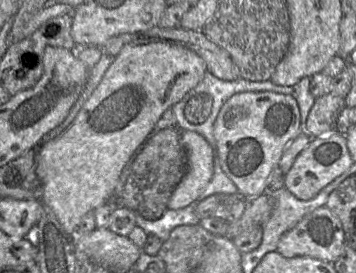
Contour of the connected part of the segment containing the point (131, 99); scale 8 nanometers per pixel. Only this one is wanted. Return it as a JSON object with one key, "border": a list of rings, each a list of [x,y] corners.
{"border":[[[171,43],[126,44],[104,74],[100,84],[84,103],[71,125],[37,149],[36,175],[41,183],[40,202],[49,207],[71,235],[89,211],[114,199],[123,167],[163,113],[178,103],[203,79],[207,66],[194,51]]]}

